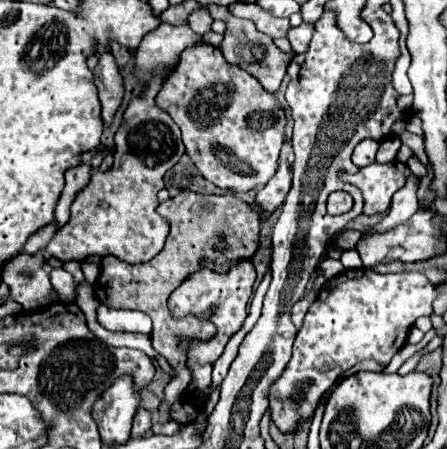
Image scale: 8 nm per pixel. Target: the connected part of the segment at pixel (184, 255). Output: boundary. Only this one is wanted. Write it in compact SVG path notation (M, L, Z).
M181 191L177 197L167 199L157 207L157 213L169 223L169 235L161 253L141 265L131 265L113 255L105 255L101 259L95 295L99 303L107 307L143 311L153 319L153 349L163 355L175 371L171 381L165 385L165 399L159 405L159 423L165 425L169 421L171 405L181 397L191 381L185 367L185 353L179 349L179 339L208 341L216 331L213 323L200 321L193 315L175 321L167 311L167 299L183 277L201 265L225 273L233 263L237 263L237 259L253 257L259 249L259 213L235 195L201 195L193 191Z

